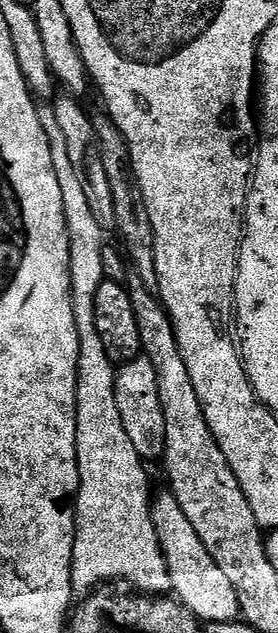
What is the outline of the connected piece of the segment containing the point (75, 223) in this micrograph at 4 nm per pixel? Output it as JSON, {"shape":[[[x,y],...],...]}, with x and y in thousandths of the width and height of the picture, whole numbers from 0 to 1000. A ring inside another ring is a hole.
{"shape":[[[194,167],[140,169],[147,204],[162,204],[162,216],[176,216],[176,229],[191,242],[191,273],[205,273],[205,292],[219,292],[219,318],[234,324],[234,349],[255,392],[248,393],[248,431],[263,442],[263,466],[291,476],[313,488],[338,487],[349,476],[349,460],[378,444],[378,419],[363,412],[363,393],[378,387],[371,378],[374,354],[335,343],[335,330],[320,330],[320,316],[306,313],[306,297],[248,256],[248,235],[234,231],[227,205],[205,197]]]}

